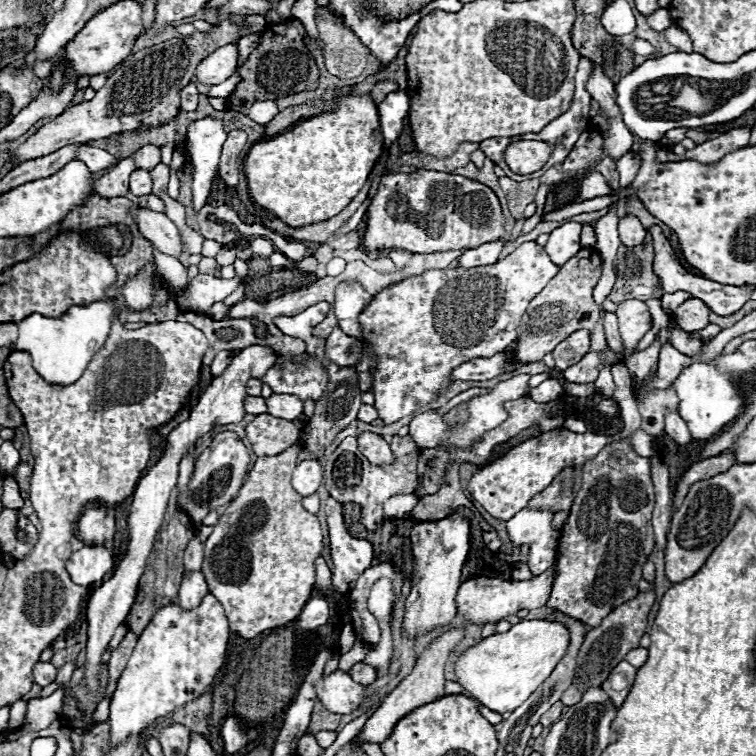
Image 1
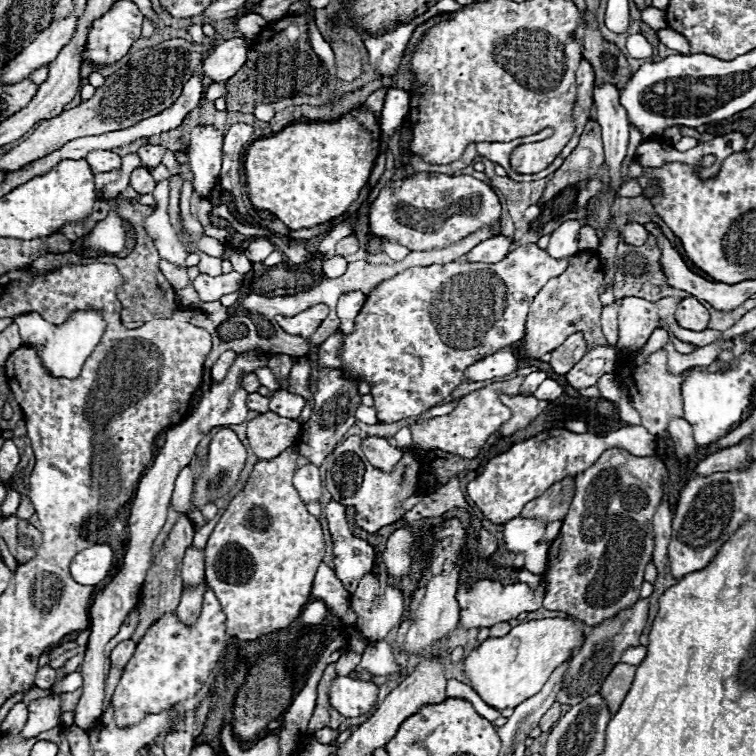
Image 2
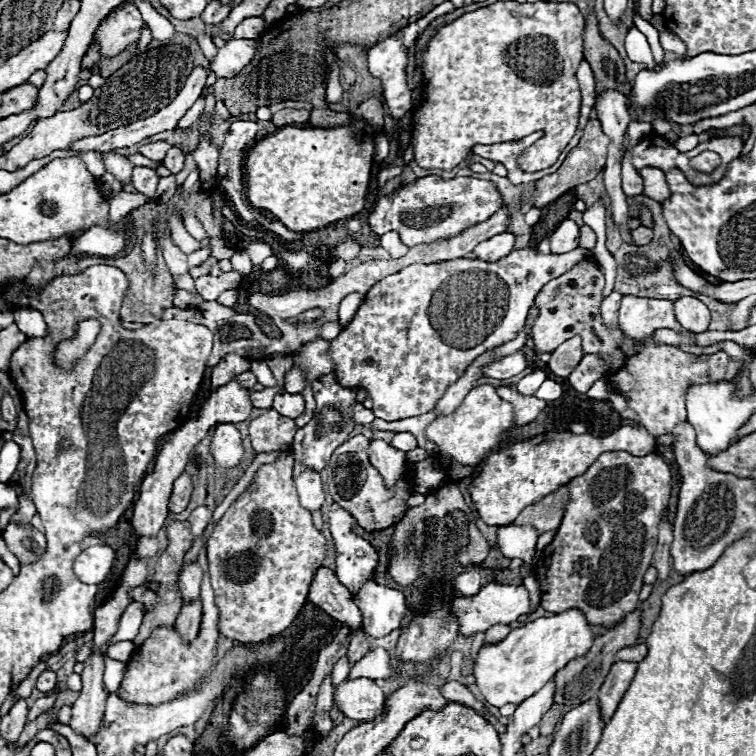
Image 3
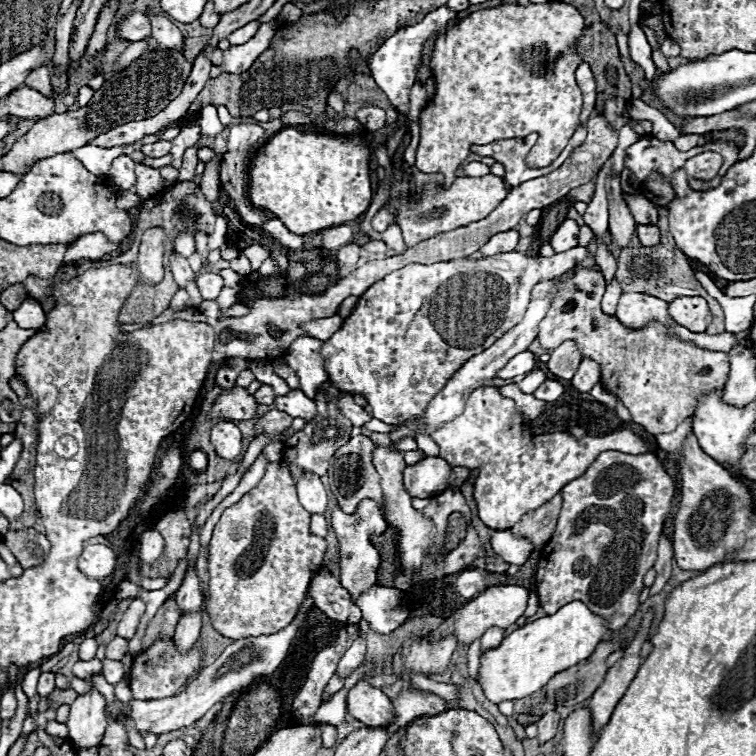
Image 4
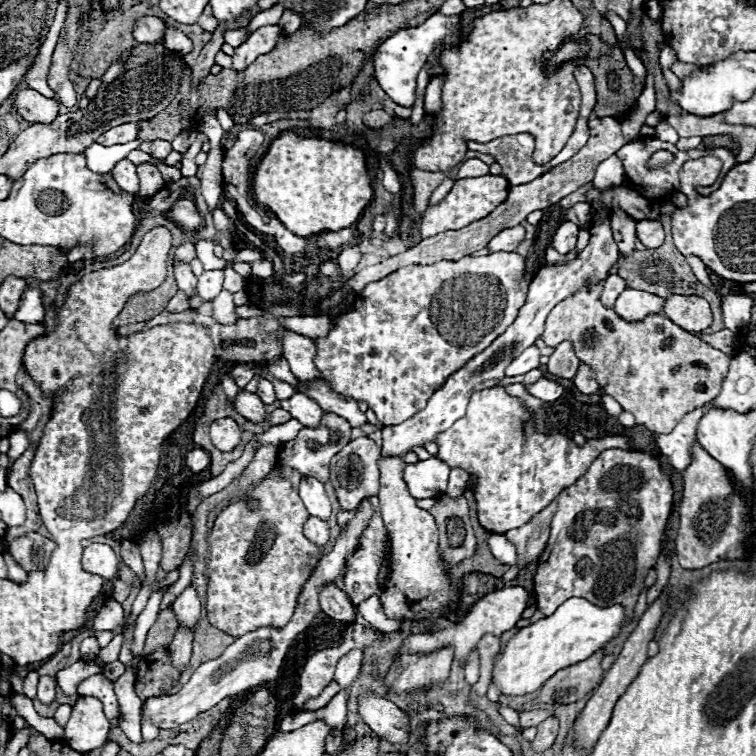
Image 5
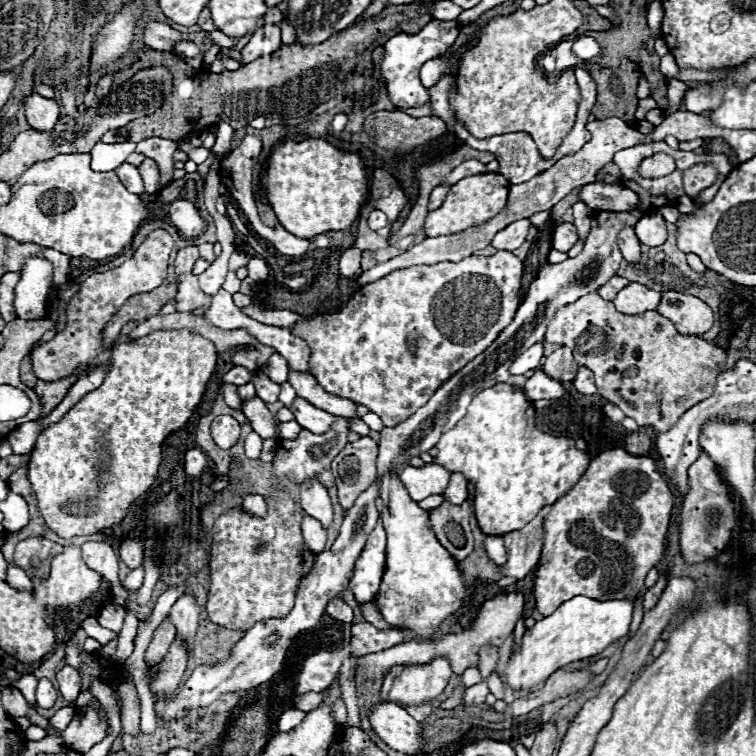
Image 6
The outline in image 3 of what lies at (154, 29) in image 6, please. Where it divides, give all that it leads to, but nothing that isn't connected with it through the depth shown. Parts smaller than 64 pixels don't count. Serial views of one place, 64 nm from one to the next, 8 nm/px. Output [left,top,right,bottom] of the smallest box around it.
[94,4,144,56]

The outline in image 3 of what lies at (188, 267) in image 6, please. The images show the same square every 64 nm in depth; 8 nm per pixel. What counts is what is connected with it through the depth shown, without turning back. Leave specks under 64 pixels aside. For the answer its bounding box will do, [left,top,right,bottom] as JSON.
[168,214,210,254]

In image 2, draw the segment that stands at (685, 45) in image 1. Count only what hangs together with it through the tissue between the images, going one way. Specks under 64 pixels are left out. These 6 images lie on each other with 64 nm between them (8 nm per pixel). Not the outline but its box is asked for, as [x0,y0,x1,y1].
[658,28,690,54]

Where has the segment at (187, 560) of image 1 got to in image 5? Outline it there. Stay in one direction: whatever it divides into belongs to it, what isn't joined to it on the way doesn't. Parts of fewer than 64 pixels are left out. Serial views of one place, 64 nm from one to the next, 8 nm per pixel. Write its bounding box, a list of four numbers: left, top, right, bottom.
[172,586,202,628]

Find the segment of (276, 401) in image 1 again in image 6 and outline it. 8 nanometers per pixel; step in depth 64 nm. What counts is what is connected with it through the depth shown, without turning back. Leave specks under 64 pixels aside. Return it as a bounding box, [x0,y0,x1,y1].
[290,398,340,434]

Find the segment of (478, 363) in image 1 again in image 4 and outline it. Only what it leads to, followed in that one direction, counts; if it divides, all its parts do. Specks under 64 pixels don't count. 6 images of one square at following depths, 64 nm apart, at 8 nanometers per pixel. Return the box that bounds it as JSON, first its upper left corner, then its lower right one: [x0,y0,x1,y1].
[498,350,536,378]

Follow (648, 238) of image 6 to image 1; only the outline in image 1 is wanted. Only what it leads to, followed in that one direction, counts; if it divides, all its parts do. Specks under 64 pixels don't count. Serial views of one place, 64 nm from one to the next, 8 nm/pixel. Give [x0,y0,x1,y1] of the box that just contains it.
[618,216,646,246]

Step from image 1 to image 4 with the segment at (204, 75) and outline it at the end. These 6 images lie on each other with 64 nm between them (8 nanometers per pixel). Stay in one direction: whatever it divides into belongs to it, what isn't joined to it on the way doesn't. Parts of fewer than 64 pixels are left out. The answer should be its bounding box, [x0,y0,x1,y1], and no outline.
[220,22,278,74]

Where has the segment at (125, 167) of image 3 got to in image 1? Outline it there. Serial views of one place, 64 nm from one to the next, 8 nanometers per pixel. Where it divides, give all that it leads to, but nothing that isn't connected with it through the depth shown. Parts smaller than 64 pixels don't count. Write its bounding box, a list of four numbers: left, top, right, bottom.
[78,146,116,172]

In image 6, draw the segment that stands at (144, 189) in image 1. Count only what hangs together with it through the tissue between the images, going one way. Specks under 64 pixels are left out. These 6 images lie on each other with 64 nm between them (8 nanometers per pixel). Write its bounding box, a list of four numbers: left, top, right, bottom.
[138,158,160,194]

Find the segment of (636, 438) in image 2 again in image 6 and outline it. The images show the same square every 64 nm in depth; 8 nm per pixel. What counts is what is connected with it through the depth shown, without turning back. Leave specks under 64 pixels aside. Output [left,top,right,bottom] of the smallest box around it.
[436,382,590,536]

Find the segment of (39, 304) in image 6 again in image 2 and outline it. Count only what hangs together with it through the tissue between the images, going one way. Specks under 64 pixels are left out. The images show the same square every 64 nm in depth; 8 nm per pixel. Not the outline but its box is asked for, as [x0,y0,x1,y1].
[14,310,106,378]

